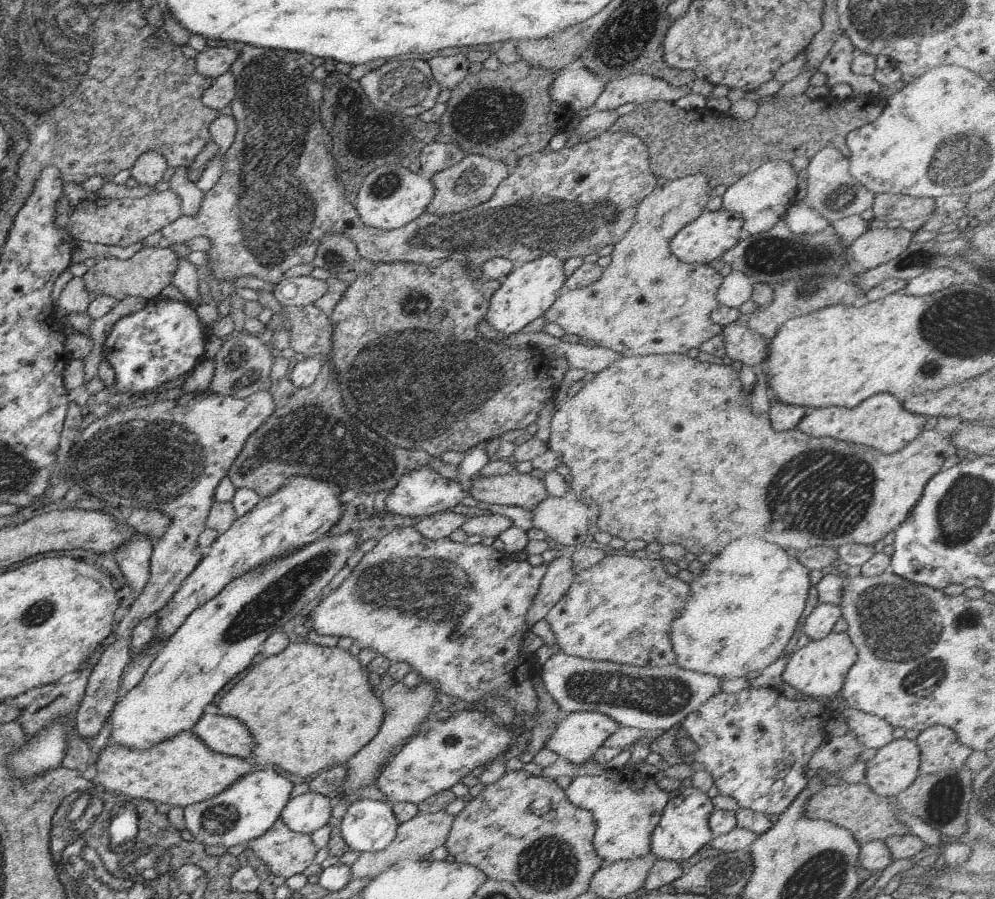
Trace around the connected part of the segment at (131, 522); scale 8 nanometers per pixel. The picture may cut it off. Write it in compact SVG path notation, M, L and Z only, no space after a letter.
M148 508L133 509L129 518L126 518L127 527L142 538L162 542L162 538L168 532L171 524L170 516L158 510Z

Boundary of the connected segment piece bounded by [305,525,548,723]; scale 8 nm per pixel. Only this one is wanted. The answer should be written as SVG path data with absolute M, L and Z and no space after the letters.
M414 525L399 527L397 530L379 539L378 544L370 552L362 556L360 564L354 570L351 570L350 576L342 582L342 585L326 593L322 602L318 606L314 606L314 609L310 612L308 622L305 625L309 629L316 630L318 634L336 636L336 638L352 638L355 643L354 652L370 648L370 650L378 652L378 655L384 654L391 663L404 661L410 666L411 671L414 670L414 672L420 674L422 680L426 680L428 684L440 686L442 695L454 696L456 700L462 700L466 705L472 704L475 707L489 709L485 703L487 701L486 698L490 698L490 696L498 696L502 700L515 702L514 717L522 716L524 722L532 723L534 714L538 712L538 698L534 691L536 688L534 688L532 679L534 676L528 674L533 672L533 666L531 662L524 665L518 655L522 652L520 645L528 635L524 628L526 616L528 616L529 607L539 591L546 570L548 570L548 565L533 566L526 558L515 559L512 555L507 555L503 551L492 550L492 547L484 546L480 543L473 545L466 542L458 543L453 542L450 537L433 541L424 538L420 532L417 532Z

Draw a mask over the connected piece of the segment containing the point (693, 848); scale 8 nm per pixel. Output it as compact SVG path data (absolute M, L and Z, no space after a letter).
M693 786L682 787L674 794L674 798L670 798L664 807L664 814L658 826L652 831L651 852L658 859L681 862L688 860L713 839L709 818L714 811L714 806L712 806L712 798L709 798L706 792Z

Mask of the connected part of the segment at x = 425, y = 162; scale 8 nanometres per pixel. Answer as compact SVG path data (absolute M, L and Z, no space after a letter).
M428 144L420 152L421 174L424 178L431 178L434 174L458 164L464 158L464 150L454 144Z

